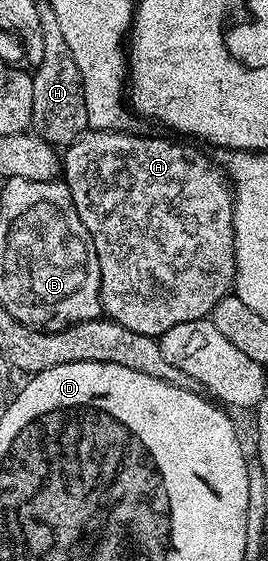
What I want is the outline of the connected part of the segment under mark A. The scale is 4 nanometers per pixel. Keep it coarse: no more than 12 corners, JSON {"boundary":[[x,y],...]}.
{"boundary":[[82,132],[61,176],[103,316],[163,335],[235,287],[235,194],[187,144]]}

